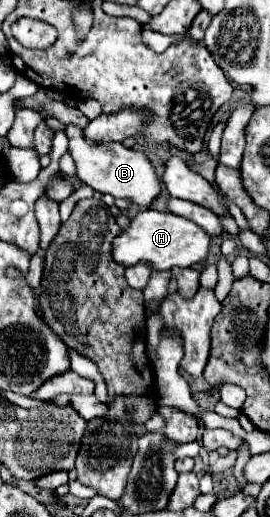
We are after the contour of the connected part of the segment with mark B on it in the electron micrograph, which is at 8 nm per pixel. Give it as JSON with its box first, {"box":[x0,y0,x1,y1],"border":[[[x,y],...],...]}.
{"box":[67,126,161,208],"border":[[[67,126],[67,138],[69,138],[69,154],[75,160],[77,178],[83,184],[91,186],[93,190],[97,190],[101,194],[111,194],[113,198],[129,200],[131,204],[141,206],[141,208],[151,208],[151,204],[159,198],[161,182],[145,152],[125,148],[119,142],[91,146],[89,142],[85,142],[81,128],[77,128],[77,126]]]}

